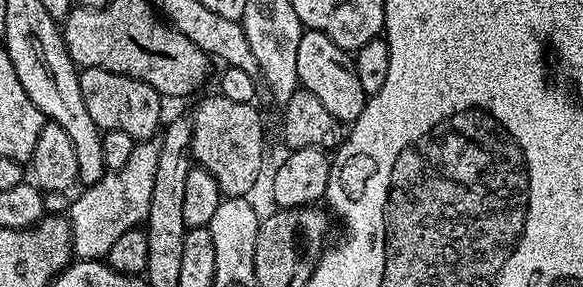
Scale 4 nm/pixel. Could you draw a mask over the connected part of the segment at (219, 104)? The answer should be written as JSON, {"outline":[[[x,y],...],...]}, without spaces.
{"outline":[[[213,93],[192,114],[192,141],[190,153],[197,166],[208,169],[216,177],[225,198],[249,196],[250,190],[262,175],[262,153],[265,139],[262,133],[262,115],[254,103],[228,101],[220,93]]]}

